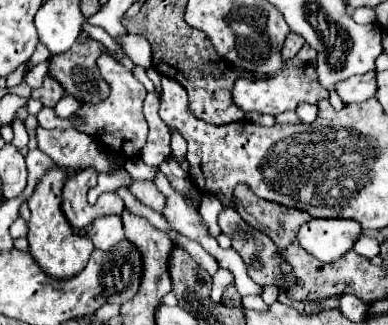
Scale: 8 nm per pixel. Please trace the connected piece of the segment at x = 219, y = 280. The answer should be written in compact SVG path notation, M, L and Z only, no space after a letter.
M217 269L217 273L213 275L213 293L211 293L211 299L213 301L221 301L223 293L235 283L235 277L229 269Z

